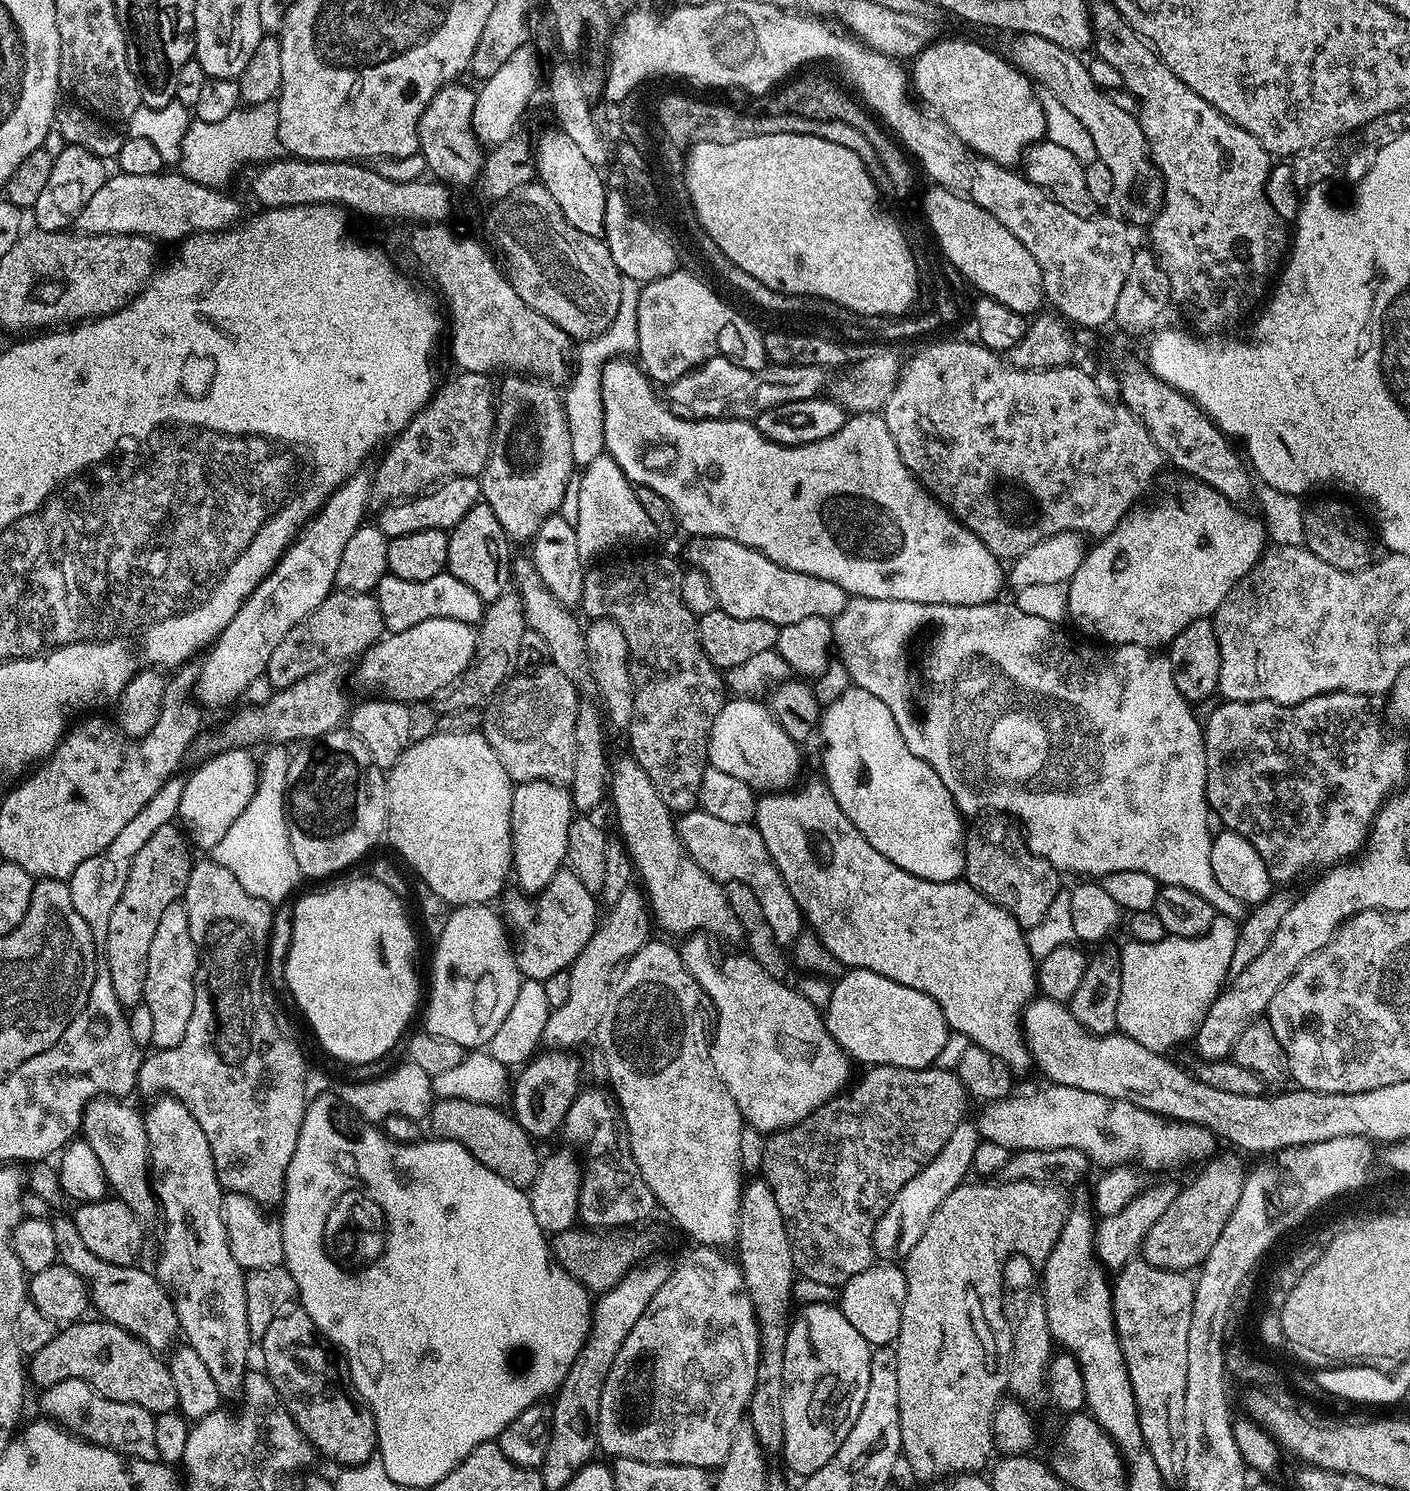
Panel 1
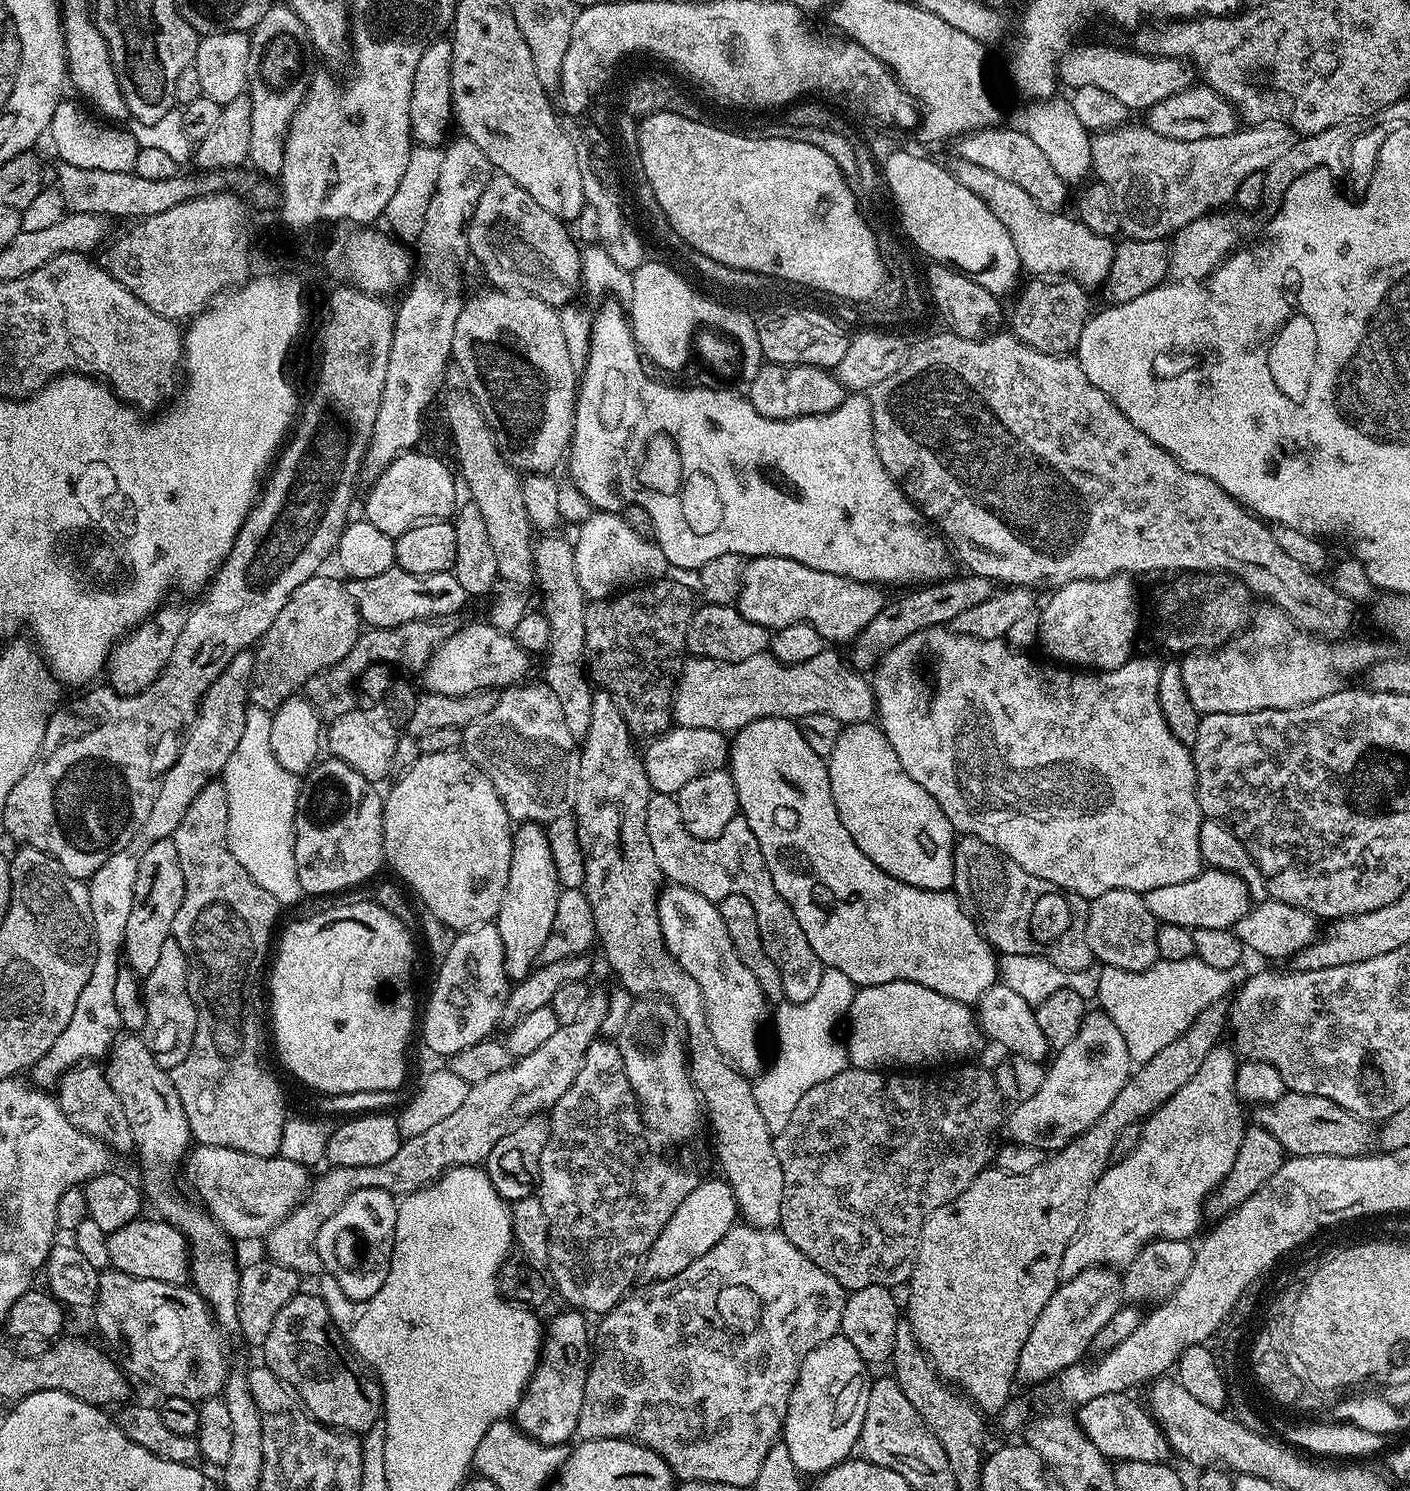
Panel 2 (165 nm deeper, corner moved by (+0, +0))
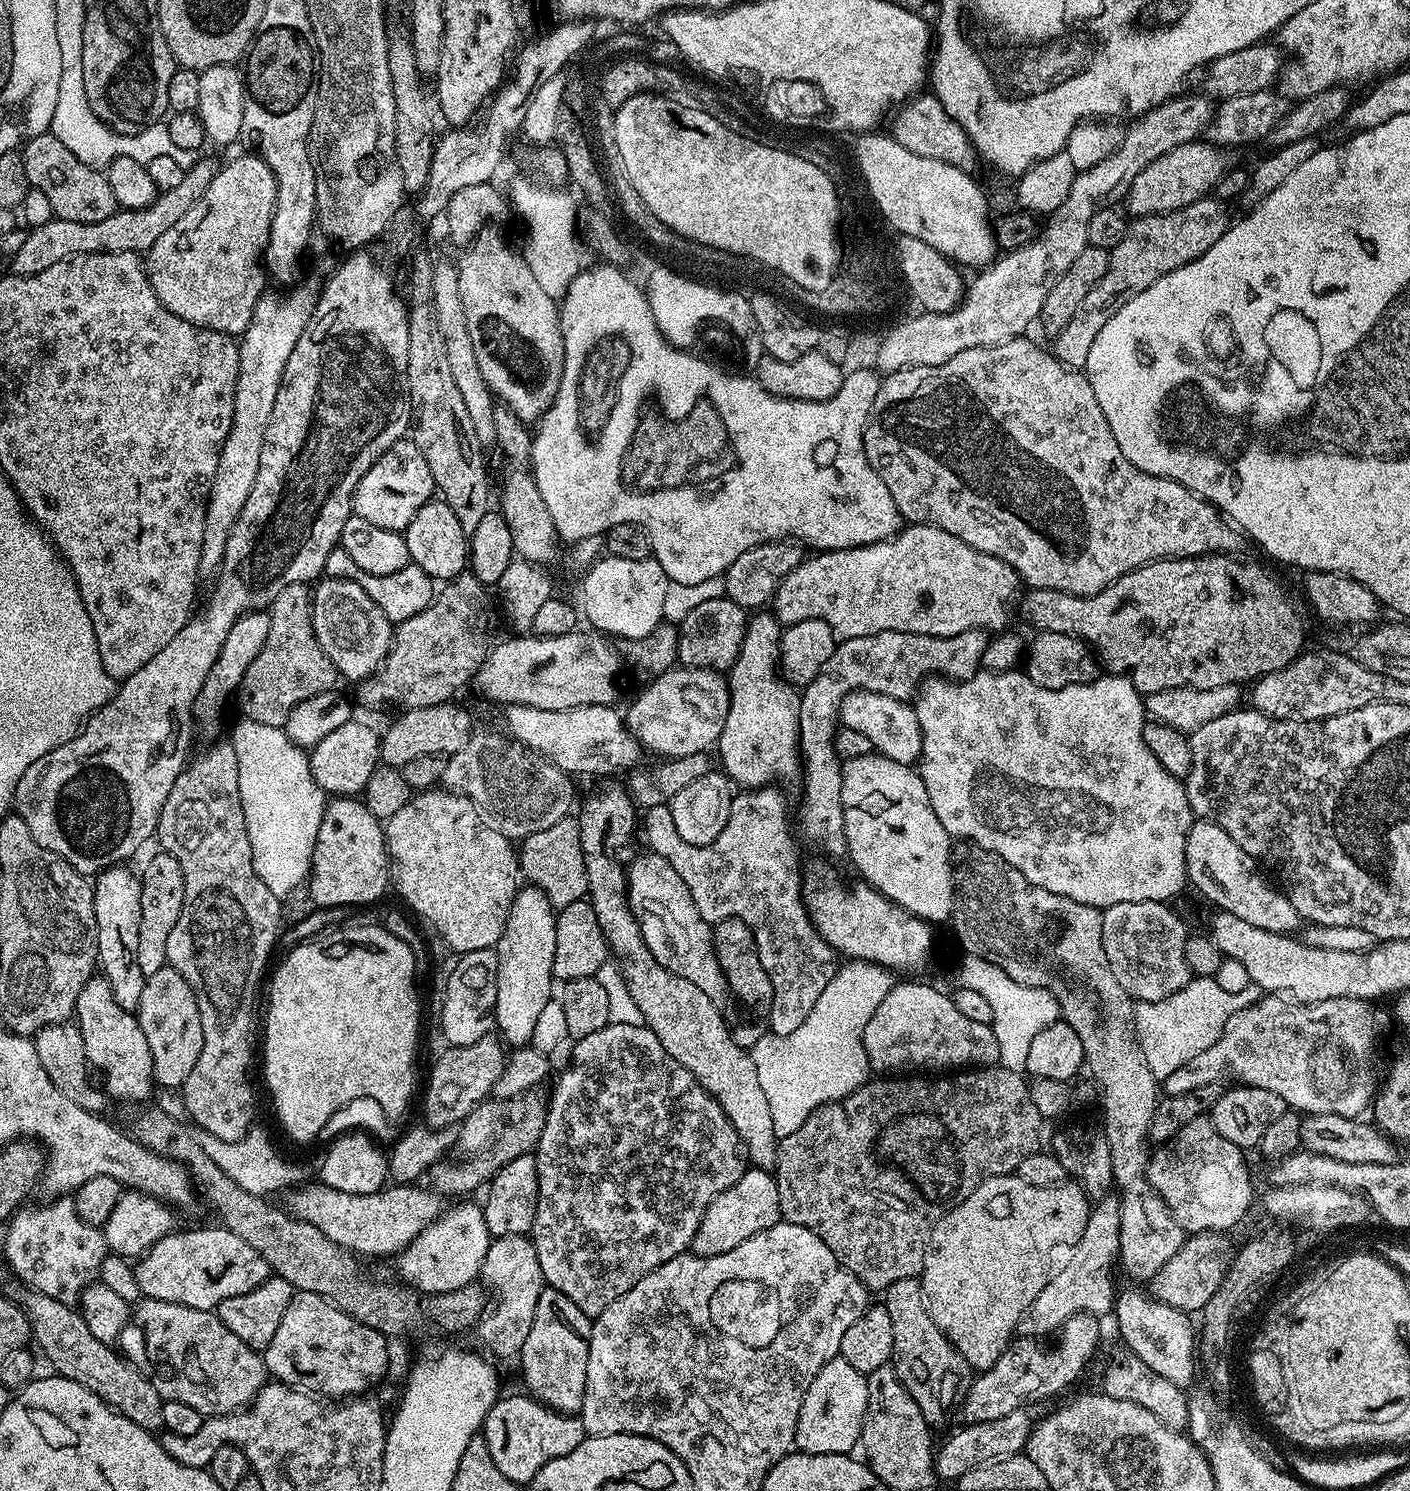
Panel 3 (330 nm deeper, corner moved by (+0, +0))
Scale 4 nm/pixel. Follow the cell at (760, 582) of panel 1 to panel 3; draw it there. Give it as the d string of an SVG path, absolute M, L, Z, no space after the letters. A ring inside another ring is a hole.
M914 524L905 527L899 534L891 536L889 540L867 544L861 548L847 548L846 550L834 550L833 552L820 552L809 555L803 563L799 564L778 586L778 590L773 594L770 601L770 611L781 625L787 626L794 622L803 620L821 620L830 626L832 633L840 640L850 638L862 638L870 634L882 634L883 632L909 632L910 634L922 634L923 636L953 636L962 634L971 628L983 628L1000 634L1009 627L1008 619L1014 616L1014 605L1022 592L1022 581L1020 575L1013 570L1009 564L994 558L985 552L974 550L962 538L954 538L954 534L946 534L946 530L938 530L938 526L929 524Z

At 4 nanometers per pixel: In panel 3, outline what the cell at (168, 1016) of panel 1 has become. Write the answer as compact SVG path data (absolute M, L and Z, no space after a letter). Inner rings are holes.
M167 966L158 970L158 974L150 974L142 986L142 1002L134 1015L150 1046L153 1081L164 1090L183 1089L190 1070L194 1070L198 1062L198 1054L202 1054L202 1018L190 982L186 982L178 970Z

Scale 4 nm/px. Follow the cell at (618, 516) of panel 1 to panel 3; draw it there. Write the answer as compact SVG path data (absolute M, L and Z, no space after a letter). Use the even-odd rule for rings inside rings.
M608 554L596 560L589 570L583 573L582 580L584 580L584 585L580 588L580 600L584 603L583 619L585 616L592 623L589 625L601 634L620 640L646 638L646 634L650 634L664 620L663 607L669 578L666 570L662 570L662 566L655 558L635 561Z

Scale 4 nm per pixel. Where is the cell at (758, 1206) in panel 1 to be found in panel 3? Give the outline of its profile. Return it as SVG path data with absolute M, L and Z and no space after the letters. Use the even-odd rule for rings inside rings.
M623 787L608 788L597 796L592 796L580 808L578 813L580 822L580 841L582 842L582 854L586 858L586 878L588 879L589 904L594 906L594 915L598 917L598 926L602 926L602 934L608 943L608 951L611 959L620 967L624 976L625 986L629 988L630 998L634 1000L644 1015L643 1023L647 1024L654 1034L658 1034L658 1042L673 1056L677 1062L682 1062L690 1074L701 1084L706 1091L722 1106L726 1118L734 1126L738 1134L742 1151L747 1163L754 1168L776 1167L776 1145L778 1137L774 1134L774 1118L770 1118L770 1106L766 1103L766 1093L762 1085L758 1083L758 1070L754 1066L754 1058L749 1049L738 1046L738 1042L732 1040L732 1028L724 1021L721 1005L715 1004L694 982L686 982L678 974L666 970L650 954L646 942L642 938L642 930L632 913L632 907L628 905L628 874L625 861L616 860L628 848L632 835L638 832L638 805L628 791Z

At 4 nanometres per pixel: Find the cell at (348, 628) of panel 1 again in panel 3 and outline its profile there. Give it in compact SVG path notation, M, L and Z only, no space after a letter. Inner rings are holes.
M295 584L294 586L286 586L286 590L282 590L282 594L278 594L278 598L274 598L274 602L267 609L270 618L270 634L266 634L266 642L262 646L262 650L258 654L258 658L254 658L254 662L250 662L250 670L246 670L246 678L242 678L242 682L238 686L234 697L234 704L240 707L239 715L250 722L262 722L265 726L278 726L284 728L290 718L290 710L294 710L294 706L298 706L298 702L306 702L306 698L314 698L314 694L322 694L323 692L331 692L337 687L338 673L336 668L330 662L330 658L326 658L326 654L318 646L318 642L314 638L314 630L312 629L312 594L308 584Z

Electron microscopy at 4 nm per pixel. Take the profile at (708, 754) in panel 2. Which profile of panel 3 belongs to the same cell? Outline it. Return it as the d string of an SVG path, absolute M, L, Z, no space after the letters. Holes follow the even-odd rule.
M509 704L503 712L504 724L508 727L507 735L516 743L538 753L566 773L581 772L584 776L608 776L611 772L624 774L637 767L641 763L640 755L642 755L640 742L628 731L625 717L621 713L619 716L616 710L615 707L606 704L591 704L570 710L538 710L534 706Z

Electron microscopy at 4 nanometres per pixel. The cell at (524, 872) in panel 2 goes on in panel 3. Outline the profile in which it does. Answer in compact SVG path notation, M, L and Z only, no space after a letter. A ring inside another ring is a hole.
M531 886L521 887L512 897L506 926L494 949L498 962L494 1028L501 1041L513 1049L531 1045L538 1017L548 1000L553 999L555 933L556 912L546 894Z

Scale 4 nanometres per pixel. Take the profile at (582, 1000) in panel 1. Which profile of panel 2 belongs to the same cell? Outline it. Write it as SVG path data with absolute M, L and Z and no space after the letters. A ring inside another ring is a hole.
M589 995L574 1022L559 1025L557 1032L538 1050L519 1057L506 1070L490 1074L490 1078L471 1085L462 1106L458 1106L454 1114L442 1118L442 1122L428 1127L422 1134L405 1139L398 1154L393 1154L388 1161L378 1166L329 1167L328 1176L322 1177L317 1184L315 1181L298 1207L263 1237L262 1245L268 1251L265 1252L267 1259L300 1273L301 1277L315 1277L322 1268L316 1245L318 1232L322 1224L346 1202L349 1194L371 1188L393 1194L417 1192L451 1168L483 1165L490 1150L494 1150L498 1138L506 1138L506 1134L510 1134L510 1130L517 1128L528 1116L551 1109L558 1098L570 1090L574 1078L578 1078L586 1050L601 1031L607 1016L607 1006L607 995Z

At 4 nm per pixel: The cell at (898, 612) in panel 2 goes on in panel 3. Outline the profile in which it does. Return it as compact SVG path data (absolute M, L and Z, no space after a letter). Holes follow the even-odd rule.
M1217 554L1155 560L1127 572L1093 596L1031 588L1019 597L1018 612L1036 630L1077 636L1092 649L1105 673L1128 677L1141 694L1171 688L1214 690L1231 684L1244 686L1244 683L1247 685L1272 671L1290 666L1290 662L1305 651L1306 644L1304 620L1292 605L1283 582L1260 564L1236 559L1240 558L1232 554Z

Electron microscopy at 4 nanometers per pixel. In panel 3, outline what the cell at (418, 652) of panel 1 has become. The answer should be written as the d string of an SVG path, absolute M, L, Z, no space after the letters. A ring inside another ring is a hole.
M577 630L570 634L562 634L558 638L520 634L516 640L504 640L491 649L481 668L475 674L474 687L488 700L499 706L517 704L518 706L534 706L538 710L570 710L591 704L615 705L616 695L620 688L616 679L622 669L622 657L607 635L595 630Z

